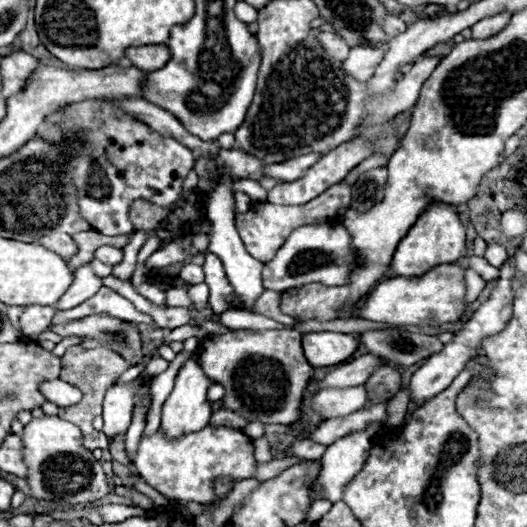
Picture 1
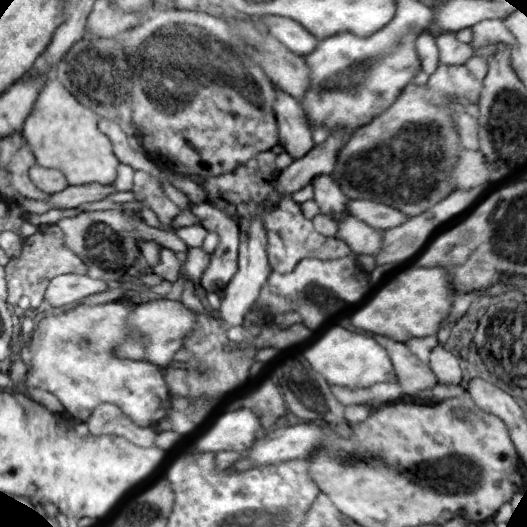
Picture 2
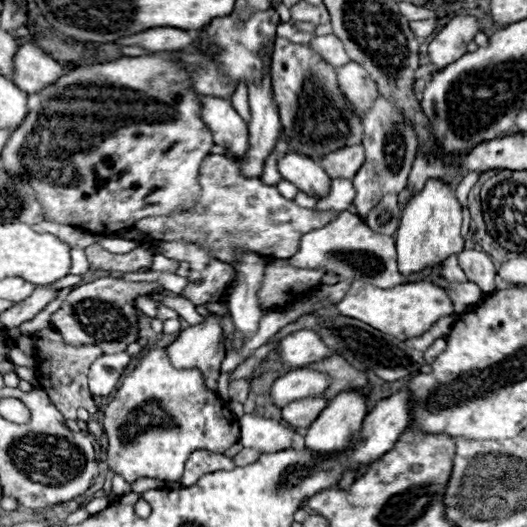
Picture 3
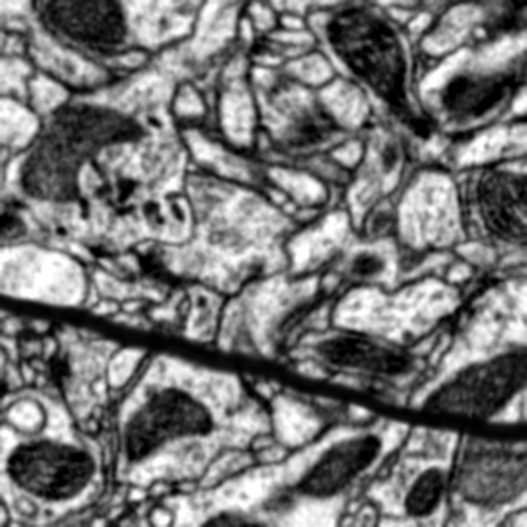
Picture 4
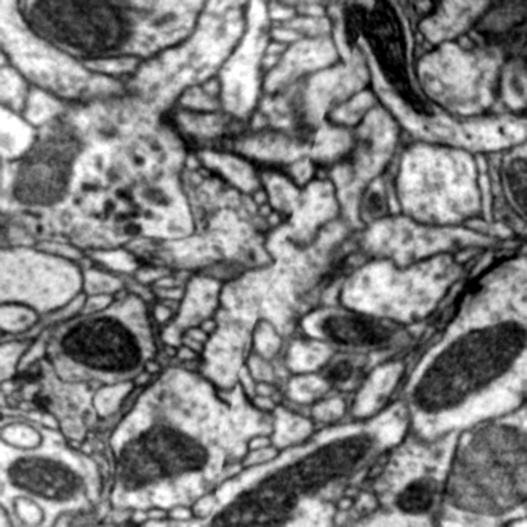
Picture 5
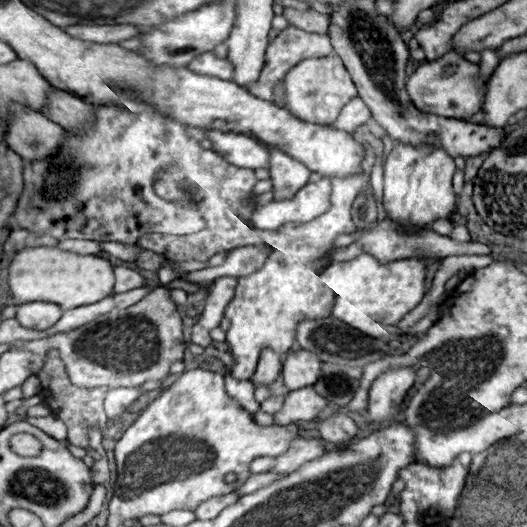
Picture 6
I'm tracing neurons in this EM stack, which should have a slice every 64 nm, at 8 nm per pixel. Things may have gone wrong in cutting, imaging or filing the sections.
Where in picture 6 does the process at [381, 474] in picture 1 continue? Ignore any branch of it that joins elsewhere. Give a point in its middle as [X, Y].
[430, 496]

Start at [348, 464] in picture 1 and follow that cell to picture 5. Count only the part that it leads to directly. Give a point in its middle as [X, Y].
[375, 393]

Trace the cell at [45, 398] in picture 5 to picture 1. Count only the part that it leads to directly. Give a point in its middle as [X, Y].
[93, 368]

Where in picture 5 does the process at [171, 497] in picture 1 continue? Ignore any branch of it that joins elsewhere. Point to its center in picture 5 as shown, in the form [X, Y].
[183, 441]

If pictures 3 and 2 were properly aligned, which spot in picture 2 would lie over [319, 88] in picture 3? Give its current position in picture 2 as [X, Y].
[419, 152]

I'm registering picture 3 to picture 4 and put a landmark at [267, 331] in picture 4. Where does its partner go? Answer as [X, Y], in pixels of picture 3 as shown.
[273, 300]

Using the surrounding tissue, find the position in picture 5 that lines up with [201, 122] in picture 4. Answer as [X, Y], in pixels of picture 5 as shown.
[201, 123]

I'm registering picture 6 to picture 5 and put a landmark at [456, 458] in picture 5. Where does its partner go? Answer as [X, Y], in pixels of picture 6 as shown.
[471, 475]

